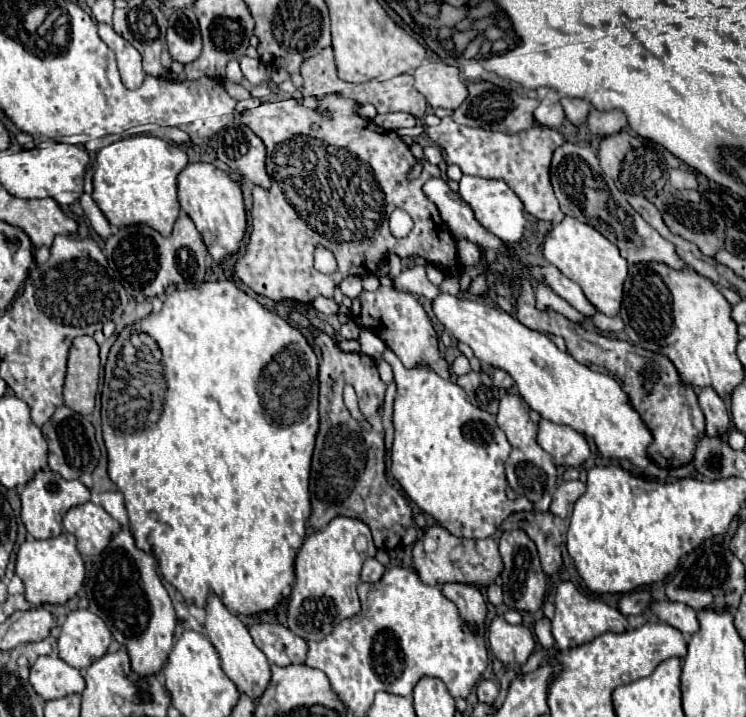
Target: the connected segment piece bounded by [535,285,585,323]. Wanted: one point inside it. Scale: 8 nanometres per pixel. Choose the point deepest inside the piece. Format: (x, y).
(546, 299)

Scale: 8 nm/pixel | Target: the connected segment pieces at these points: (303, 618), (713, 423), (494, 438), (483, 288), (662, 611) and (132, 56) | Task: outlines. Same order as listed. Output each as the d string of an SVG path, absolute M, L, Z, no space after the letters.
M335 517L327 527L305 539L295 557L295 585L289 597L287 625L305 641L325 639L343 619L361 611L357 585L361 583L363 555L355 549L359 535L371 539L369 527L351 517Z
M711 387L699 393L699 405L707 419L707 437L723 437L725 433L729 433L729 409Z
M391 349L383 351L383 359L393 367L397 383L397 399L393 411L395 441L391 449L391 473L399 481L407 497L455 537L489 537L511 513L531 511L533 505L527 499L519 497L515 501L509 501L505 495L505 461L511 445L505 433L497 427L495 417L469 403L465 391L457 383L441 379L427 367L405 369L401 359Z
M477 275L471 283L469 283L469 293L473 297L485 297L487 295L487 277L485 275Z
M655 601L651 605L651 611L665 623L673 625L675 629L679 629L683 635L693 635L695 631L699 631L699 619L697 619L697 611L693 607L687 607L685 603L673 603L673 601L665 601L659 603Z
M99 25L99 37L109 45L109 49L113 49L117 57L123 85L127 89L137 89L145 79L141 53L135 47L131 47L131 43L127 43L121 35L117 35L111 25Z

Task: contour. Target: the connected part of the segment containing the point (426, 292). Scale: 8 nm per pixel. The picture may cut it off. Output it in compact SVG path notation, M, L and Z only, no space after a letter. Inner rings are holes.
M415 265L407 271L403 271L397 279L395 279L395 289L401 289L401 291L409 291L409 293L415 293L415 295L423 295L427 299L435 299L439 295L439 287L431 285L429 279L425 277L425 267L423 265Z

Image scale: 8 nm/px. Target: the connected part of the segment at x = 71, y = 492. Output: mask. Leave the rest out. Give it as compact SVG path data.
M43 469L25 485L25 491L21 493L21 519L27 527L27 531L35 539L59 537L63 515L71 507L87 503L87 501L89 501L89 489L81 481L67 481L59 473L55 473L51 469Z

